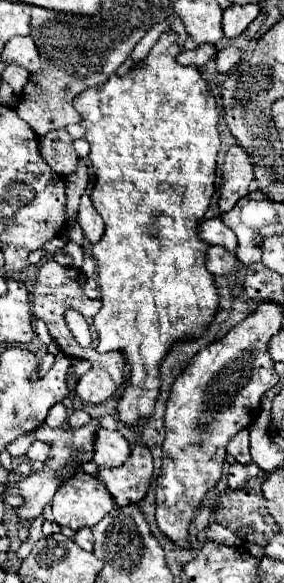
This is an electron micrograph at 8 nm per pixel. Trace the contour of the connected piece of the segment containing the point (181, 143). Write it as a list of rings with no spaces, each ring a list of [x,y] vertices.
[[[167,30],[159,36],[159,40],[153,44],[153,48],[149,50],[147,58],[143,58],[139,62],[139,66],[127,70],[123,76],[111,74],[109,80],[97,88],[87,88],[85,92],[81,92],[75,100],[73,100],[73,108],[79,110],[81,114],[81,126],[87,130],[85,140],[91,144],[91,152],[89,152],[89,162],[91,168],[95,172],[95,182],[91,188],[91,200],[97,208],[97,212],[101,214],[101,218],[105,220],[105,234],[101,236],[101,240],[97,244],[93,244],[91,254],[97,260],[97,284],[99,284],[99,292],[101,292],[101,310],[97,312],[97,316],[93,318],[93,326],[99,334],[99,344],[97,350],[99,352],[111,352],[111,350],[121,350],[129,368],[131,368],[131,382],[127,386],[127,390],[121,396],[121,402],[117,406],[119,410],[119,418],[127,424],[135,424],[139,418],[149,418],[153,414],[153,406],[155,400],[159,396],[159,362],[163,360],[163,356],[167,354],[167,350],[171,348],[173,342],[181,340],[181,338],[189,338],[189,336],[197,336],[201,334],[207,324],[213,320],[215,308],[217,308],[217,290],[213,284],[213,276],[207,272],[205,268],[205,252],[207,252],[207,244],[199,240],[197,236],[197,226],[203,218],[203,214],[209,208],[209,200],[215,192],[215,156],[219,152],[219,132],[217,132],[217,110],[215,110],[215,98],[211,96],[211,92],[207,90],[207,82],[203,80],[201,72],[195,66],[183,66],[179,64],[175,58],[181,52],[179,42],[177,42],[177,34],[173,30]]]

